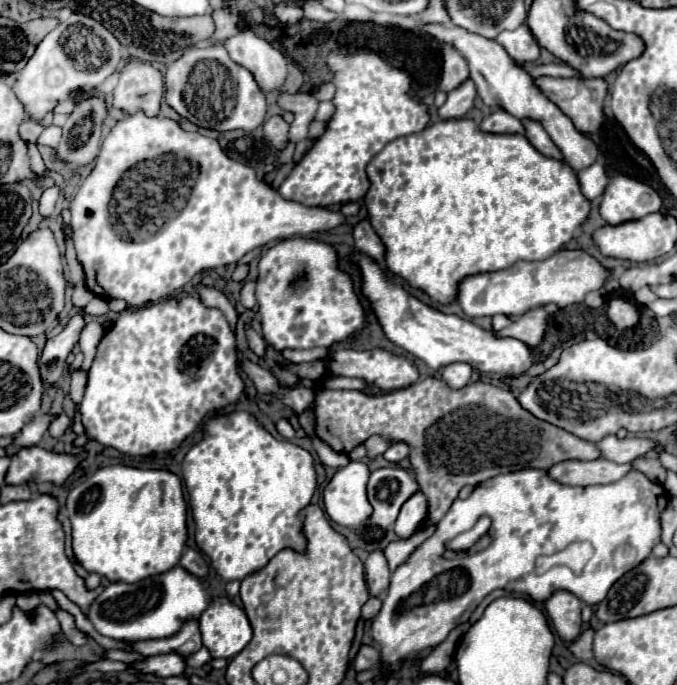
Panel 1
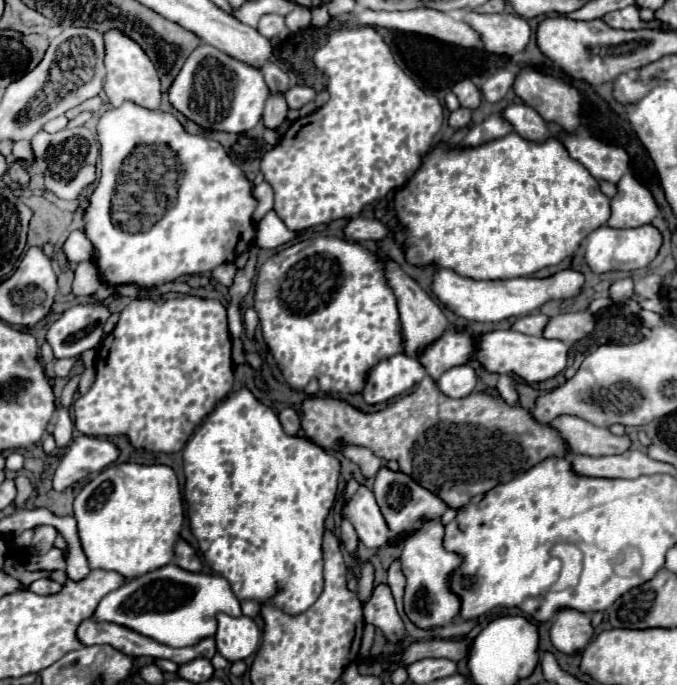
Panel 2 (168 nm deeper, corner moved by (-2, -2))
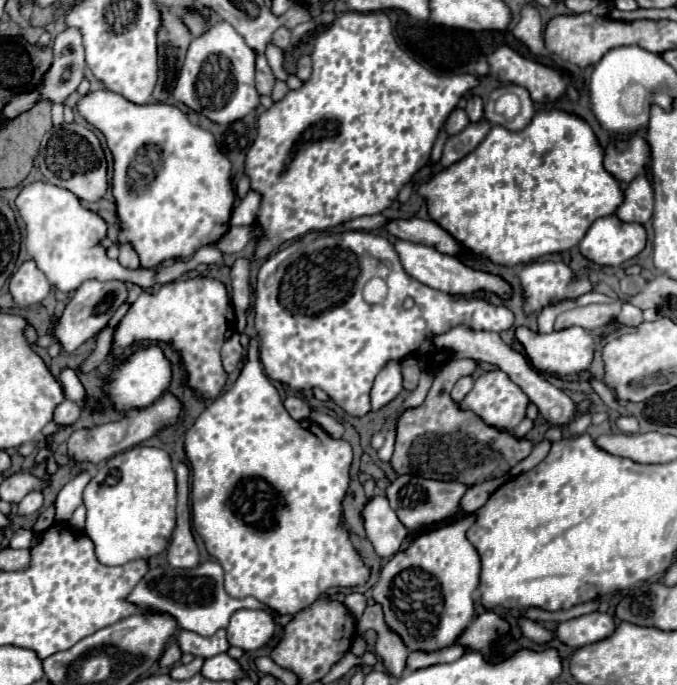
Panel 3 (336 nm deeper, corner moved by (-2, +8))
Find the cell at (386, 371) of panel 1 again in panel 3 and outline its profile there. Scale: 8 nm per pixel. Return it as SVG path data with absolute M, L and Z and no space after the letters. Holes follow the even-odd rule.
M391 361L391 365L387 365L387 369L383 369L379 373L379 377L375 379L375 385L371 389L371 405L373 405L373 411L379 411L387 403L391 403L399 395L401 389L403 389L401 365L395 363L395 361Z

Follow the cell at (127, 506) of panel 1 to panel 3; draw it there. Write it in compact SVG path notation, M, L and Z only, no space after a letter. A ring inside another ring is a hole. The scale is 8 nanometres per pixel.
M133 447L109 459L85 487L85 533L95 543L95 555L103 565L125 565L133 559L159 555L175 529L175 471L171 457L157 447Z

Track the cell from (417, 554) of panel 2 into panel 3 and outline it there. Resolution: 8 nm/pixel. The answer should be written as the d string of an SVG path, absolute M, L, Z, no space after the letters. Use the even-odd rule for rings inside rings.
M459 517L435 531L423 533L381 569L373 601L381 605L387 627L401 637L409 651L439 651L455 645L473 619L473 593L479 585L479 555L465 533L473 517Z

